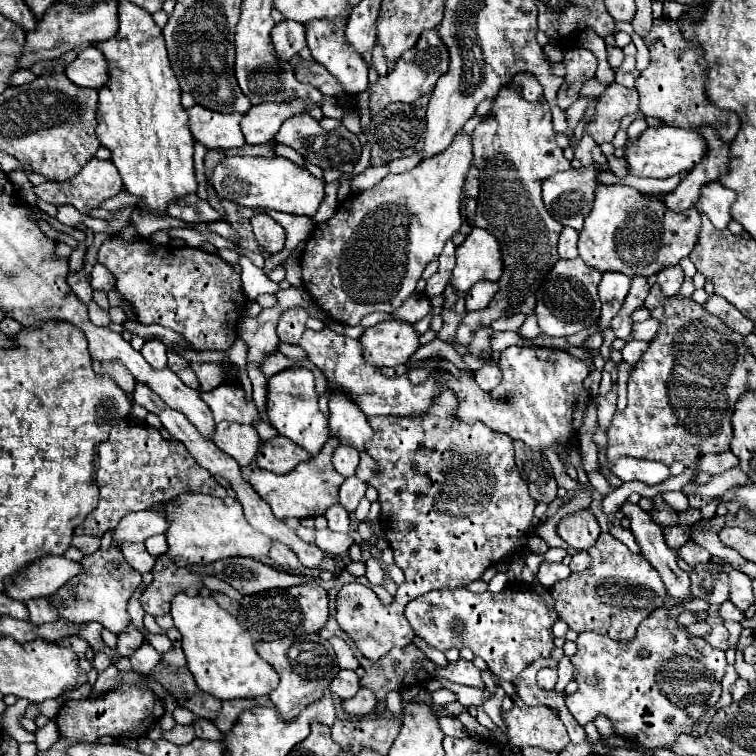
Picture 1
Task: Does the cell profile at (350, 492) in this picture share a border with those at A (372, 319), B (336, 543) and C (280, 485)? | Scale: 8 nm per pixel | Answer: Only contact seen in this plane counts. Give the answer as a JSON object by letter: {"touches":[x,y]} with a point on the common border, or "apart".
{"A":"apart","B":"apart","C":{"touches":[339,488]}}

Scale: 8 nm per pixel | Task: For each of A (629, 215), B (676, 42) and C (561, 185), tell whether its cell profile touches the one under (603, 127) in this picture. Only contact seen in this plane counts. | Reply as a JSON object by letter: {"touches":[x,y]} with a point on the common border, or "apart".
{"A":"apart","B":{"touches":[638,98]},"C":"apart"}

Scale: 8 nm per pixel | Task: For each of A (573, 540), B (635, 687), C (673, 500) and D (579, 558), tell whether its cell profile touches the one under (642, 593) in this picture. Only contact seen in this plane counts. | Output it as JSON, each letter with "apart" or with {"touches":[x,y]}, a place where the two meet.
{"A":{"touches":[595,542]},"B":{"touches":[622,640]},"C":"apart","D":{"touches":[587,568]}}

